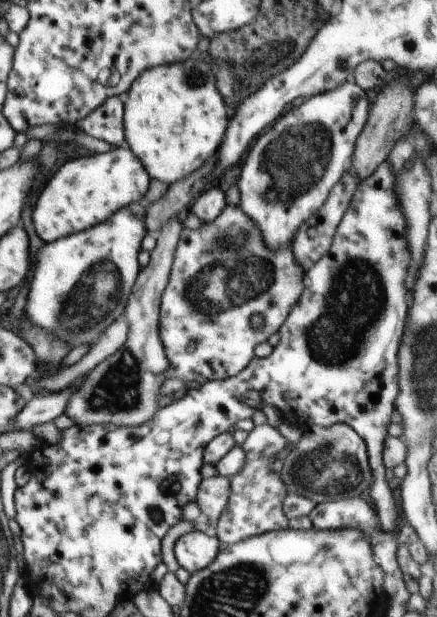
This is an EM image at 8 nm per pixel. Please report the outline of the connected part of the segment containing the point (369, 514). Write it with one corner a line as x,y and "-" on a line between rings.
360,497
317,503
308,516
319,530
359,529
371,544
383,534
376,510

